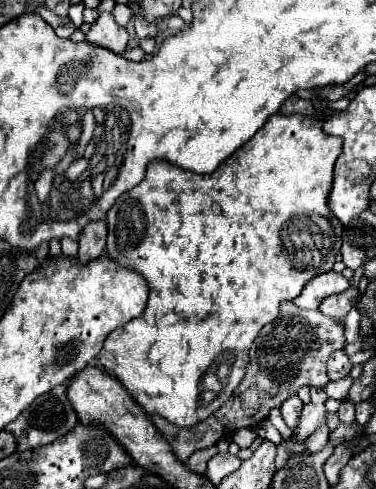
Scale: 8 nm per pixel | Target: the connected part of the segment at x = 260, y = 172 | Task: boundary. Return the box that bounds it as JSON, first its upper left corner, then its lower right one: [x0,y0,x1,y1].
[98,114,343,428]

